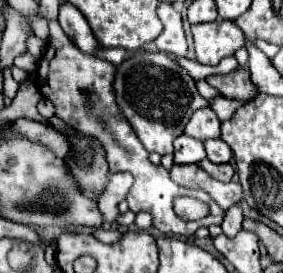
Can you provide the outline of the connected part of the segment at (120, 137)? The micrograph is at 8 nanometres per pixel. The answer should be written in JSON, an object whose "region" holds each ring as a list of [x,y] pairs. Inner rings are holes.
{"region":[[[50,20],[48,22],[48,46],[44,56],[38,62],[38,72],[36,72],[36,84],[38,90],[42,92],[44,98],[48,98],[54,108],[56,116],[64,120],[68,126],[74,130],[82,130],[82,134],[90,134],[106,146],[106,158],[110,164],[110,172],[130,172],[134,178],[134,186],[130,188],[130,194],[126,196],[128,206],[132,212],[148,212],[152,214],[152,226],[164,232],[166,236],[194,236],[194,232],[200,226],[212,226],[212,224],[222,224],[224,220],[224,210],[204,192],[204,190],[192,190],[192,188],[182,188],[170,180],[170,174],[164,166],[154,166],[148,160],[148,152],[144,150],[142,142],[136,138],[134,130],[130,124],[126,124],[126,118],[120,114],[120,108],[114,100],[114,72],[116,66],[100,60],[96,56],[86,56],[70,42],[70,38],[62,32],[58,22]],[[176,196],[192,196],[202,202],[210,204],[210,216],[198,222],[184,222],[176,216],[172,210],[172,200]]]}

